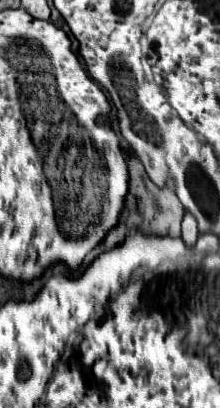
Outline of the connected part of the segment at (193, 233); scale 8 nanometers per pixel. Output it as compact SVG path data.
M185 213L185 217L183 217L183 241L187 243L187 245L195 245L195 241L197 241L197 237L199 237L199 229L197 229L197 221L195 221L195 217L191 215L191 213Z

